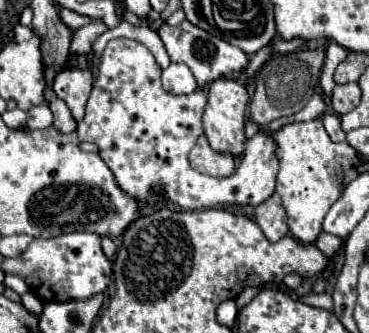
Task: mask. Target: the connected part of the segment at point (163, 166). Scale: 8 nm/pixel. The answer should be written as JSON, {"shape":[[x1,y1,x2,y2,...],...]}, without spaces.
{"shape":[[114,39,106,45,96,83,86,105,86,117,78,123,78,139,84,143,96,143,100,157,112,169,118,185,138,201,158,201,150,187,162,183,166,187,166,199,182,209,204,209,216,205,260,205,276,187,278,157,274,153,274,133,282,125,312,121,322,117,326,103,320,95,314,95,306,107,290,117,274,119,270,125,246,141,246,151,240,159,240,167,230,177,210,177,194,171,188,163,192,149,192,135,200,135,202,113,206,107,206,93,194,91,190,95,166,93,160,85,160,69,152,53,132,39]]}

